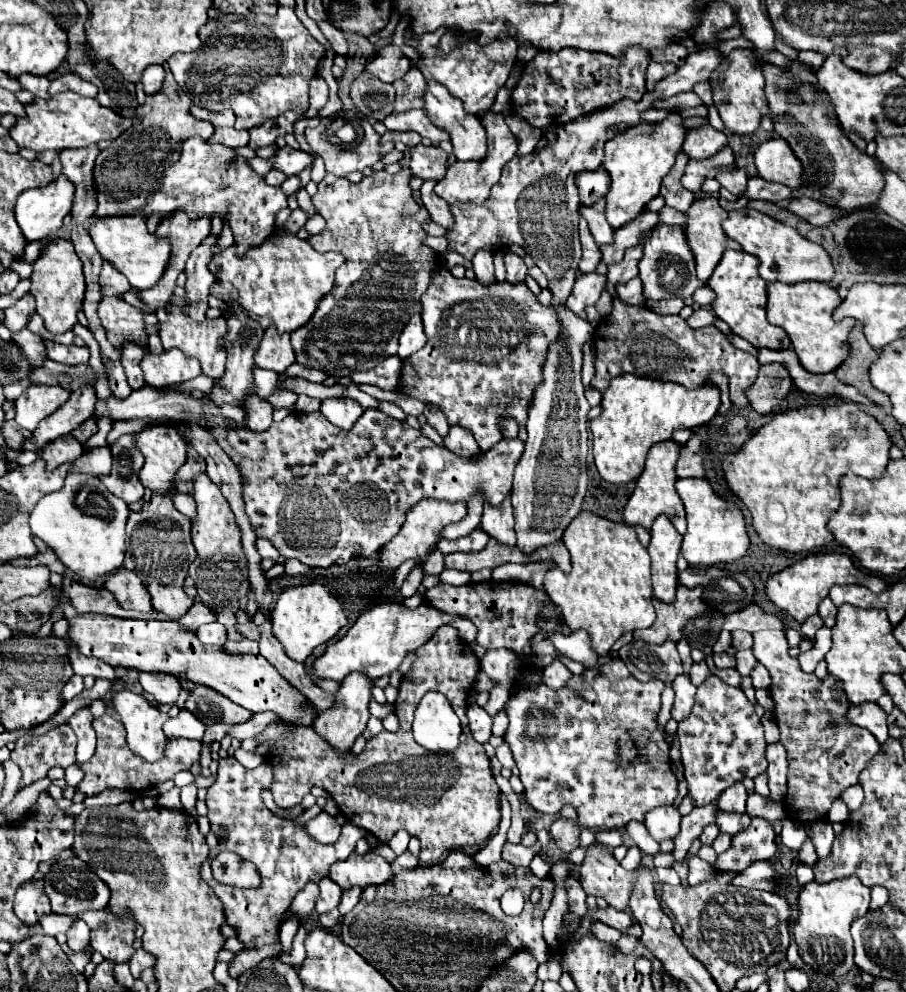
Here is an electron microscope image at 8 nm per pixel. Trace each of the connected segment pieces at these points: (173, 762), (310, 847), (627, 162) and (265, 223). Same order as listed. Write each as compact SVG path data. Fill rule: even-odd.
M105 714L101 718L95 718L93 726L97 726L97 754L93 754L93 758L89 762L81 764L85 778L77 786L77 790L85 792L87 796L95 796L107 788L121 788L121 790L131 790L131 792L147 790L159 782L171 780L181 770L191 770L191 766L195 762L199 762L201 742L197 742L197 740L169 738L167 754L157 762L147 762L145 758L141 758L129 750L129 746L125 742L125 728L121 726L121 722L117 722L117 718Z
M233 756L219 760L217 782L207 790L207 808L211 830L219 832L221 826L229 828L229 838L221 840L215 850L211 850L209 858L203 862L201 878L211 886L211 890L219 896L225 906L227 924L233 926L239 934L239 940L255 946L273 944L279 940L281 914L285 914L299 890L305 888L307 882L319 882L329 874L329 866L333 862L347 860L355 850L355 844L365 838L365 830L347 822L341 830L337 844L321 846L313 842L301 826L295 826L291 820L275 816L261 800L261 792L269 788L273 782L273 770L269 770L269 762L263 762L255 770L245 770ZM231 850L241 858L253 862L261 874L261 888L235 888L217 882L211 874L211 860L221 852Z
M671 112L665 120L640 124L625 130L617 138L605 142L605 162L603 168L611 176L611 188L605 196L605 214L607 222L617 230L625 222L633 220L647 208L647 202L659 194L663 176L671 170L677 152L681 150L685 128L681 126L683 118L677 112Z
M193 136L183 142L179 160L165 168L163 180L149 194L141 216L151 218L157 212L159 218L167 218L177 210L183 210L191 220L219 216L231 226L237 256L245 256L247 250L261 246L263 240L275 232L275 214L281 208L287 208L287 196L283 190L265 184L265 178L253 172L247 159L233 148L209 144L207 140Z

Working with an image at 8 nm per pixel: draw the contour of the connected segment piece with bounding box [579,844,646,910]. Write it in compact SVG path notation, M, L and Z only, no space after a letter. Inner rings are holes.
M595 844L587 848L585 860L579 866L581 886L587 894L605 898L609 906L617 910L627 910L633 880L644 869L646 867L640 864L633 871L623 870L609 848L601 848L601 844Z

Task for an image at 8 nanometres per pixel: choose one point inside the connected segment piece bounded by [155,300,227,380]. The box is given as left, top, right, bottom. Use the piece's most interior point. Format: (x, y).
(198, 340)

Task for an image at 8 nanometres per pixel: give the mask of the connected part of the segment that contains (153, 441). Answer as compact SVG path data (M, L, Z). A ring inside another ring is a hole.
M155 424L155 426L147 426L139 432L137 446L139 446L141 454L145 456L145 464L143 464L143 470L141 470L143 486L149 488L155 494L161 494L161 496L173 494L175 492L175 474L185 464L185 458L187 458L185 438L173 426Z

